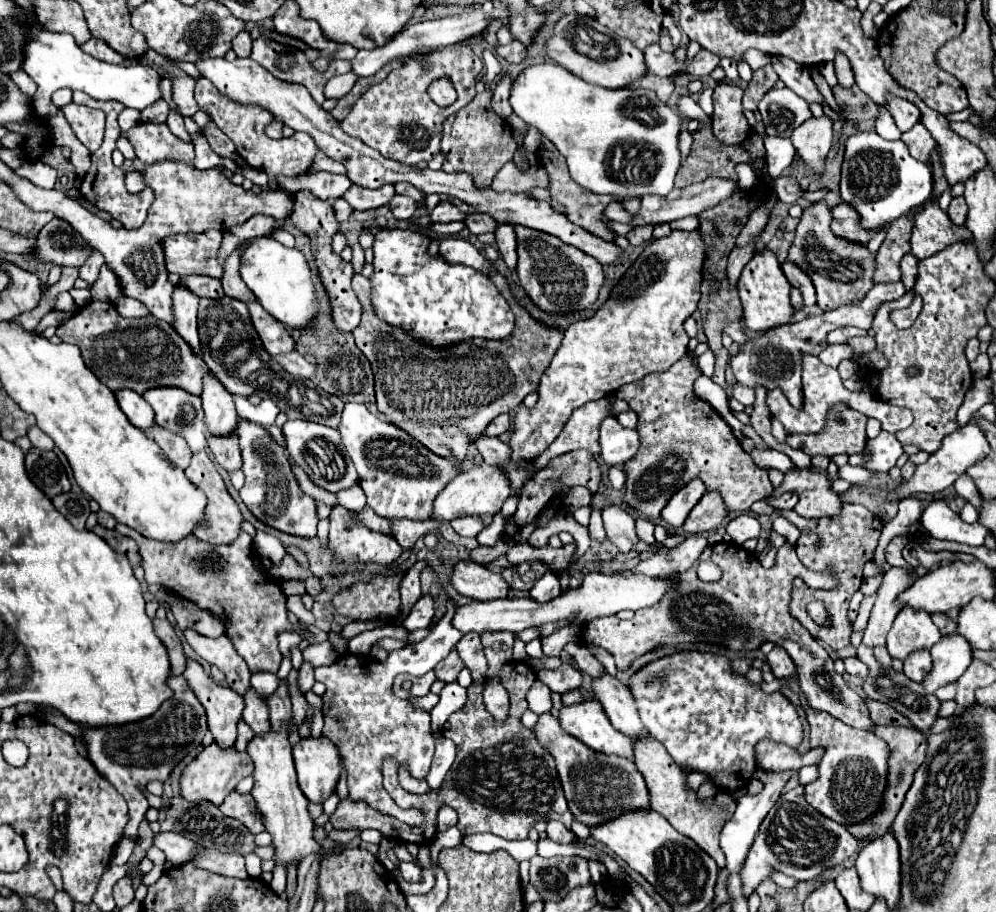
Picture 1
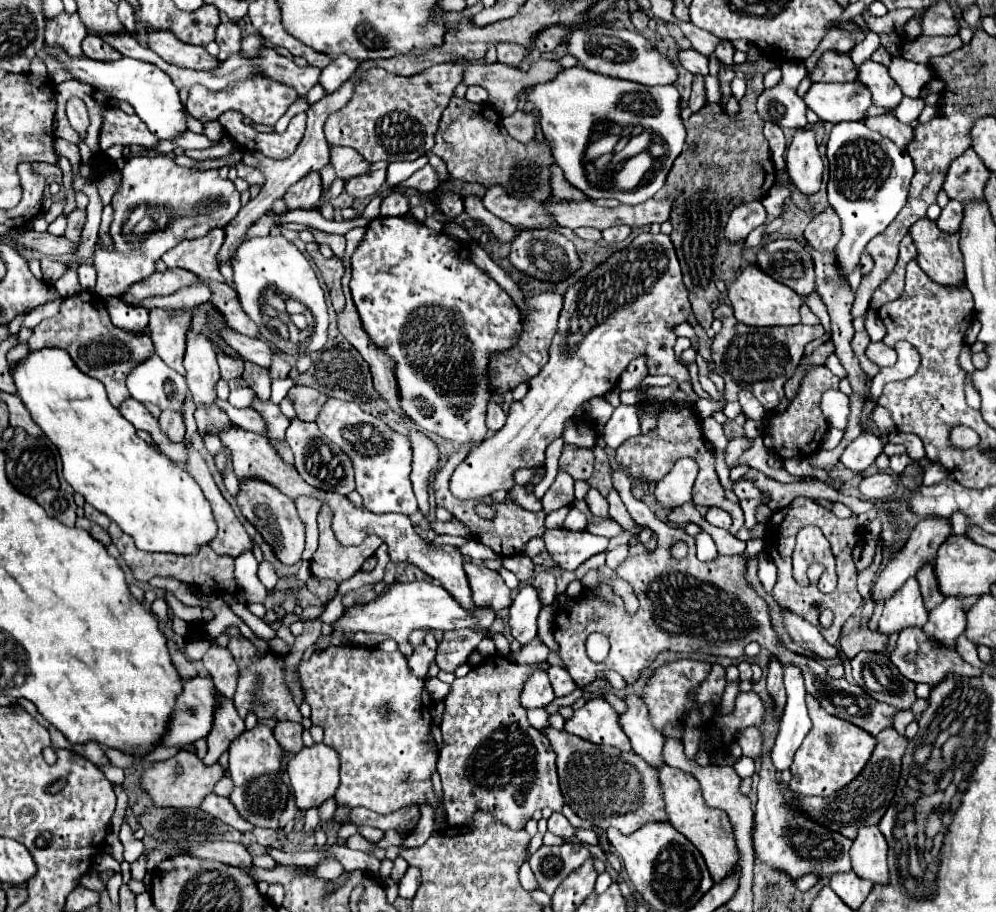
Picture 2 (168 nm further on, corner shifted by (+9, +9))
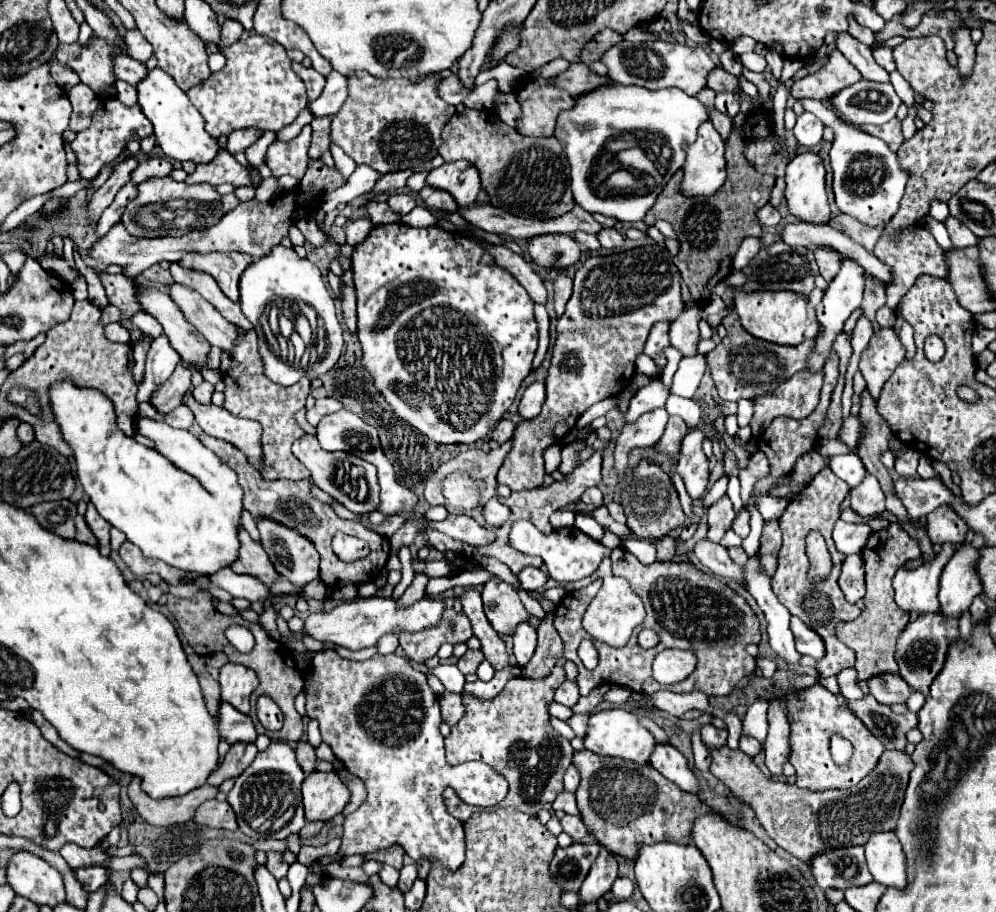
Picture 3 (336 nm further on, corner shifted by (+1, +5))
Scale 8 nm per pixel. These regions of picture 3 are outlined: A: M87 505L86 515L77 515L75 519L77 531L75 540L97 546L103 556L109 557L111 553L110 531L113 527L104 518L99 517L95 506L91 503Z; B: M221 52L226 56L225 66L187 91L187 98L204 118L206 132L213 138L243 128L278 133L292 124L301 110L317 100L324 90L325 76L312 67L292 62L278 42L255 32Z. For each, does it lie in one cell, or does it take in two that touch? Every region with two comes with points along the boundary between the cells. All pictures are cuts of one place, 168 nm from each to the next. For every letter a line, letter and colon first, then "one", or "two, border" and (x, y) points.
A: two, border (84, 516), (83, 518), (92, 530), (99, 546)
B: two, border (291, 61), (291, 69), (303, 82), (306, 97), (309, 101)

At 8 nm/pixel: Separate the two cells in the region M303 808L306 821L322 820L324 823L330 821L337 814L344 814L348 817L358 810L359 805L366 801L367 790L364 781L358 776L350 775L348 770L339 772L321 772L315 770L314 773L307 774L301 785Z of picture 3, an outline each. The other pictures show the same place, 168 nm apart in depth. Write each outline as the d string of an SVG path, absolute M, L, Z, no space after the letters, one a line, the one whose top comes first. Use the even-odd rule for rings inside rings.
M346 769L340 770L337 773L339 778L346 784L346 786L348 786L351 792L350 801L347 802L344 811L341 812L344 814L343 816L348 817L348 815L352 815L352 813L358 810L359 805L362 805L363 802L366 801L366 785L361 778L358 778L358 776L355 775L350 775L350 772Z
M335 770L307 774L301 785L306 821L330 821L344 811L351 792Z

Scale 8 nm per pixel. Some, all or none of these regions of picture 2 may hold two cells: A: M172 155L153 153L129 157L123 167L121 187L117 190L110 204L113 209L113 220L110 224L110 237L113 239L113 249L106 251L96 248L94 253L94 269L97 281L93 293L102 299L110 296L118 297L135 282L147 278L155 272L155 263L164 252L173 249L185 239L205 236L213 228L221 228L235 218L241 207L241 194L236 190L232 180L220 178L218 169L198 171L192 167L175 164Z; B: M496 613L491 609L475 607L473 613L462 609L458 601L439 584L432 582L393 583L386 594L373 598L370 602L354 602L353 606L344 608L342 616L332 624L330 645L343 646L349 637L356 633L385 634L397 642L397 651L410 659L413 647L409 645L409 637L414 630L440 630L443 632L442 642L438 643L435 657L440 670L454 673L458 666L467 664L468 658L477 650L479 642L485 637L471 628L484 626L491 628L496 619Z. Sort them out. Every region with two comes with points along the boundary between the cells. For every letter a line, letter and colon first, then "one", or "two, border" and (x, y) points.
A: one
B: two, border (470, 629), (468, 627), (461, 627), (443, 632)

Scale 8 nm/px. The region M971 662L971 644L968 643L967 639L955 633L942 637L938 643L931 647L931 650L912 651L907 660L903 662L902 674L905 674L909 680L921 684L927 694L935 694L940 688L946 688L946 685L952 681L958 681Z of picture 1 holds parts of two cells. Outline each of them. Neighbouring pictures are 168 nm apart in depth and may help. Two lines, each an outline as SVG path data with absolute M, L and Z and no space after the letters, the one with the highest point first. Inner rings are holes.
M958 633L942 637L931 647L932 666L921 684L924 692L935 694L952 681L958 681L972 662L972 648Z
M930 650L912 651L907 660L903 662L902 674L905 674L909 680L922 683L924 675L930 671L932 666L932 657Z

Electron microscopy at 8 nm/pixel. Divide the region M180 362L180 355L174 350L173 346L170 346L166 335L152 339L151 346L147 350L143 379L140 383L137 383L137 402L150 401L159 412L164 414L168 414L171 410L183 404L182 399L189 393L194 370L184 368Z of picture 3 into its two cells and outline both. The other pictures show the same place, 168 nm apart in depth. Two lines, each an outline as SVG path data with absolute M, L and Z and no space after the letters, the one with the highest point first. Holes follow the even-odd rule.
M166 335L152 339L147 350L143 379L137 383L137 402L150 401L152 395L161 389L180 362L180 355L173 346L170 346Z
M178 364L170 378L164 382L161 389L152 395L150 402L161 413L168 414L182 403L183 397L189 393L194 370Z

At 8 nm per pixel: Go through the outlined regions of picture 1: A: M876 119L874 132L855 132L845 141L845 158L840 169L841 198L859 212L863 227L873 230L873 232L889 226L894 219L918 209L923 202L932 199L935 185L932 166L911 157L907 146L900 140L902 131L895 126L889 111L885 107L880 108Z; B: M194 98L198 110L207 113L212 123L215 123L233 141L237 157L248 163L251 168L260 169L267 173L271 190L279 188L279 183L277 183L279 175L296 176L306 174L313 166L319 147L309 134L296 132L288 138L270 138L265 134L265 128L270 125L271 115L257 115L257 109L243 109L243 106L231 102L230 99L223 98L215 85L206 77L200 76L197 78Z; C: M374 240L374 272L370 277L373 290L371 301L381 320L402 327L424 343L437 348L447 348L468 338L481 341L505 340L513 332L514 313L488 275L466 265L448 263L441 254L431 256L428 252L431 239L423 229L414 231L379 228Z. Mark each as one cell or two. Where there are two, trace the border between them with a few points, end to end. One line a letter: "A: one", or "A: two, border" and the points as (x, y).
A: two, border (874, 132), (889, 140), (899, 140)
B: one
C: one

